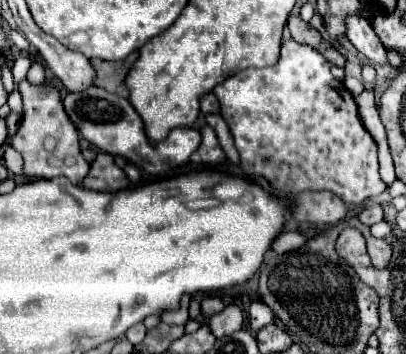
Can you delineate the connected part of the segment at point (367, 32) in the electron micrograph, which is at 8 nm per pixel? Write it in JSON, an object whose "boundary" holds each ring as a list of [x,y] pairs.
{"boundary":[[[348,17],[346,25],[348,25],[348,39],[350,39],[350,43],[364,57],[374,61],[376,65],[388,65],[386,49],[382,47],[382,43],[374,35],[374,29],[370,27],[370,23],[366,19],[362,19],[362,17]]]}

